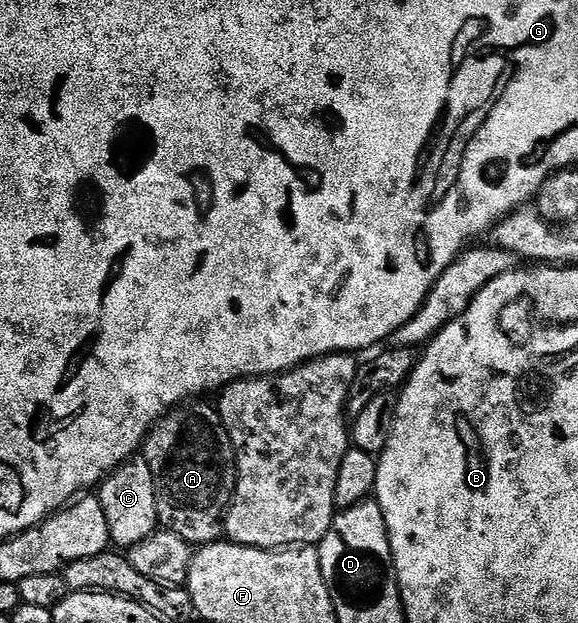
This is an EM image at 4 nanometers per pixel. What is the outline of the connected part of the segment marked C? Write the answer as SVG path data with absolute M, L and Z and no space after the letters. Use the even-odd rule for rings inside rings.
M136 455L116 467L98 486L97 496L101 507L105 507L112 546L123 551L132 549L160 528L153 471L149 471L149 463L142 455Z

